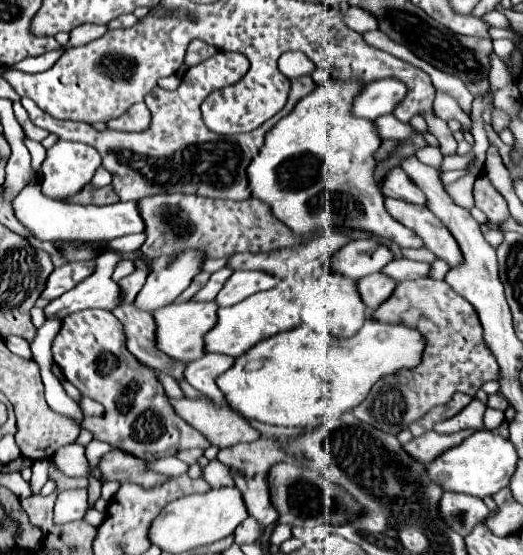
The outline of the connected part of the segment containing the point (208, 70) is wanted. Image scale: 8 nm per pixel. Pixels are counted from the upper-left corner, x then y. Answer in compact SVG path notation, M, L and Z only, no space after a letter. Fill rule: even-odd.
M219 52L205 62L191 66L179 88L169 92L155 86L147 96L145 104L149 104L151 124L143 132L97 132L85 122L69 122L57 120L43 112L33 100L21 98L23 108L27 110L29 118L47 132L57 134L61 140L85 142L99 150L103 158L103 168L113 176L113 188L121 200L139 202L149 196L157 194L197 194L209 198L223 198L223 200L247 200L251 198L249 182L247 182L247 166L253 156L263 146L265 134L283 118L287 116L297 100L307 96L315 82L311 76L301 76L291 80L291 92L287 98L285 108L273 116L273 120L261 124L261 128L249 134L235 134L235 136L221 136L211 132L201 118L201 102L213 90L239 82L247 74L247 58L237 52Z

